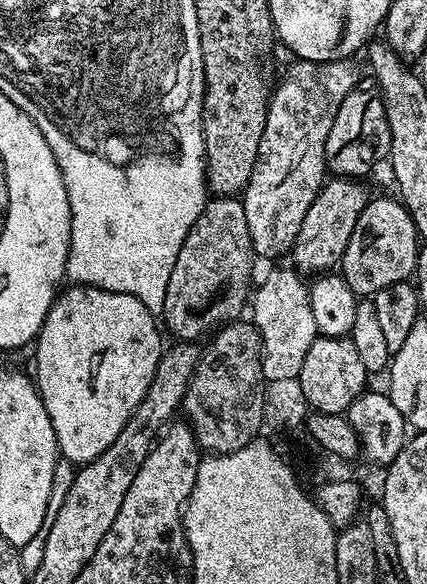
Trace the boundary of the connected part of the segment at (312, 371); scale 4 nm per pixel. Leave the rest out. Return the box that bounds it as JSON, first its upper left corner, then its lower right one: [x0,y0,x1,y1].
[298,336,368,416]

